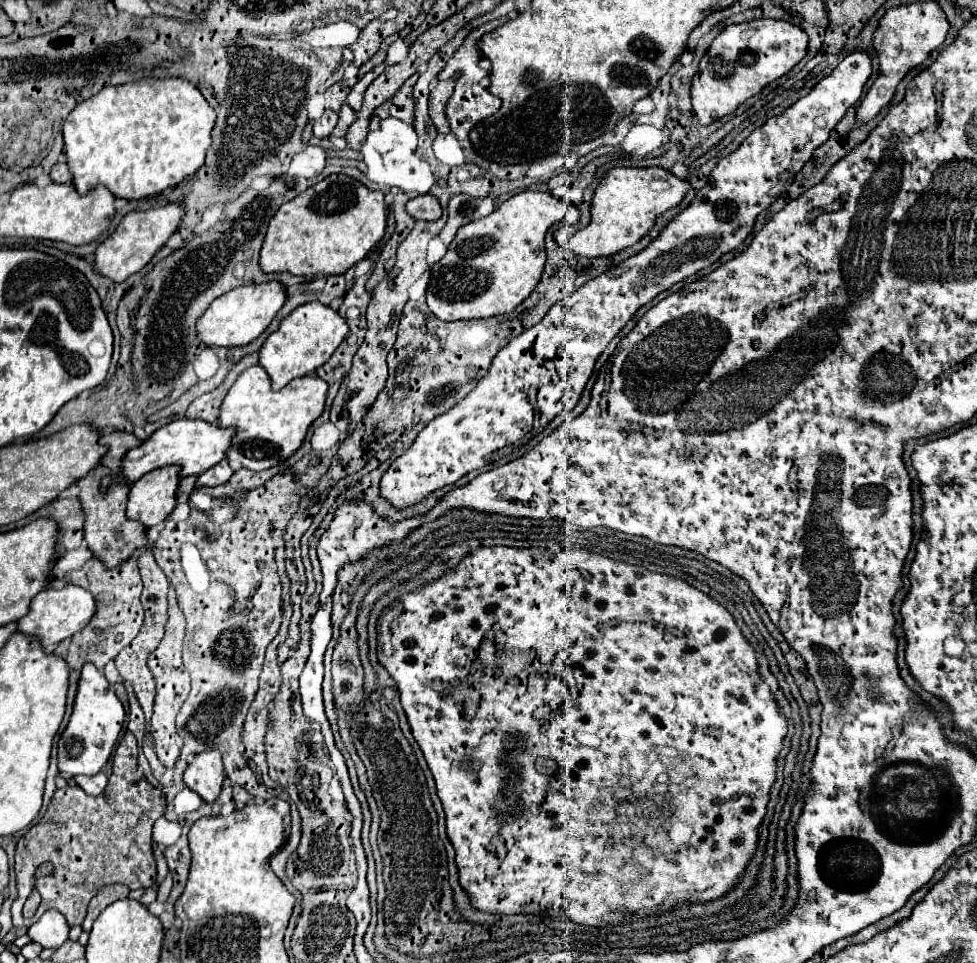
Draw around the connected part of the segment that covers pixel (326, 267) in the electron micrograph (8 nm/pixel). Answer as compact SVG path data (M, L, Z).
M331 174L325 180L317 182L315 186L307 188L293 200L285 202L269 222L259 266L263 272L291 272L297 276L331 276L331 274L343 274L347 268L355 266L359 260L363 260L383 238L387 228L387 204L383 200L383 192L369 190L359 180L347 176L347 174Z

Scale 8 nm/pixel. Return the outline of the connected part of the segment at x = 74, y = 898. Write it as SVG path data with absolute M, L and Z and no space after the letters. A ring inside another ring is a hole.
M125 732L115 750L115 770L109 776L107 792L101 796L87 796L77 786L57 788L43 818L17 840L15 872L19 894L11 906L13 926L31 926L51 908L59 910L69 926L79 926L85 918L89 900L101 886L125 884L129 890L149 888L157 876L151 850L151 828L155 820L163 816L163 810L165 794L139 776L137 742L131 732ZM41 862L51 862L53 874L33 880ZM33 886L41 896L41 903L31 920L27 920L21 908Z

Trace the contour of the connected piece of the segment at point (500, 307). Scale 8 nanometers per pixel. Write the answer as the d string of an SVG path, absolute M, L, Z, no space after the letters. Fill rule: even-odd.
M525 190L503 204L499 204L489 216L473 220L461 226L447 248L447 254L431 268L431 278L427 286L427 306L429 310L445 322L451 320L471 320L471 318L491 318L497 314L513 312L537 286L543 266L545 266L545 232L559 220L565 220L569 204L555 198L549 192Z

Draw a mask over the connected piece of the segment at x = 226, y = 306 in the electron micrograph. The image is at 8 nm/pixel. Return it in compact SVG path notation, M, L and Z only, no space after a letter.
M265 282L265 284L251 284L251 286L241 286L235 290L229 290L215 298L211 306L201 314L197 320L197 338L207 344L209 348L213 346L243 346L255 340L269 322L275 318L279 308L285 302L285 288L279 282Z

